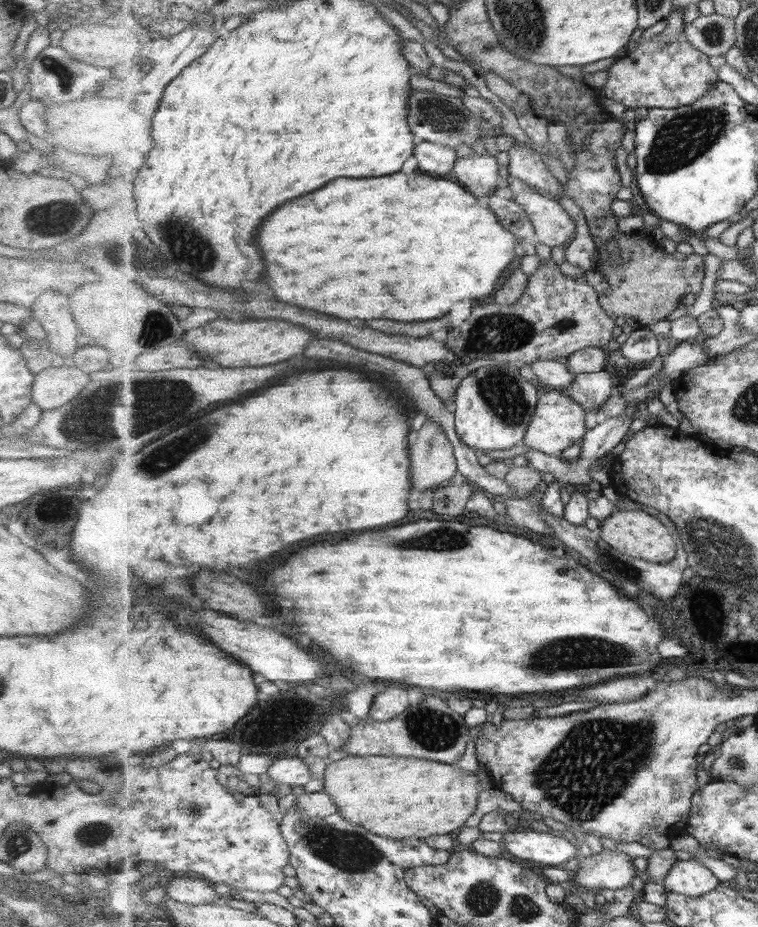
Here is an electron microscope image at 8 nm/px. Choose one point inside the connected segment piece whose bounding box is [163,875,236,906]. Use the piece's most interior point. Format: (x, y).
(188, 889)

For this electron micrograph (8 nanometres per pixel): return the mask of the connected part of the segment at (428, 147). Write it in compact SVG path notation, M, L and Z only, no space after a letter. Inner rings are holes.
M421 141L415 145L420 171L434 177L452 177L455 163L460 159L453 148Z

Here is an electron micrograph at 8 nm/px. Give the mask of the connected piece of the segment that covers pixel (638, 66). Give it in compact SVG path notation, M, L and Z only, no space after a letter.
M674 8L665 29L649 41L642 42L637 49L610 66L607 84L600 90L605 98L620 102L625 108L681 108L701 100L720 81L717 69L709 64L709 56L697 50L686 37L687 24L683 22L683 8Z

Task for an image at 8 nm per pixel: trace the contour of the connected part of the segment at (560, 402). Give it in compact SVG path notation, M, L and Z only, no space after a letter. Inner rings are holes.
M554 389L544 393L538 402L537 409L535 409L535 415L529 424L529 429L525 432L524 445L548 455L559 455L574 444L581 445L588 432L587 426L585 426L587 413L588 411L581 404L578 404L578 401L572 400L567 392Z

